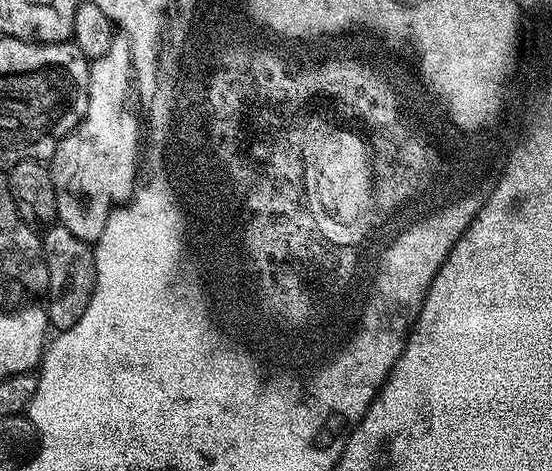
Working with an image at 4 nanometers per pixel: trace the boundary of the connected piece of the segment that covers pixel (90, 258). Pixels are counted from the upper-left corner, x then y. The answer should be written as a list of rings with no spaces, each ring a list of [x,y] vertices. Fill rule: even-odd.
[[[59,222],[43,229],[42,243],[48,267],[46,289],[48,322],[53,329],[63,330],[74,326],[74,322],[78,322],[78,318],[82,318],[82,314],[86,314],[86,306],[90,302],[96,285],[94,248],[89,241],[70,234],[70,230],[66,230],[66,226]]]

